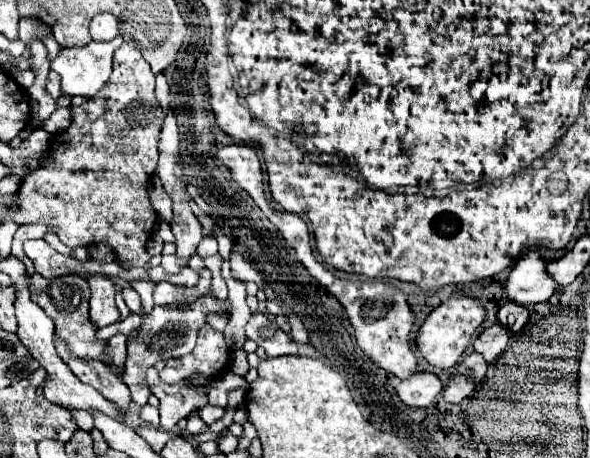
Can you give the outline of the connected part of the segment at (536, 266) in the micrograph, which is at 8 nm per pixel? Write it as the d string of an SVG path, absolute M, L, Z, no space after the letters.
M534 250L520 258L504 280L506 300L516 302L520 306L546 302L554 294L554 290L556 282L546 274L546 262Z

